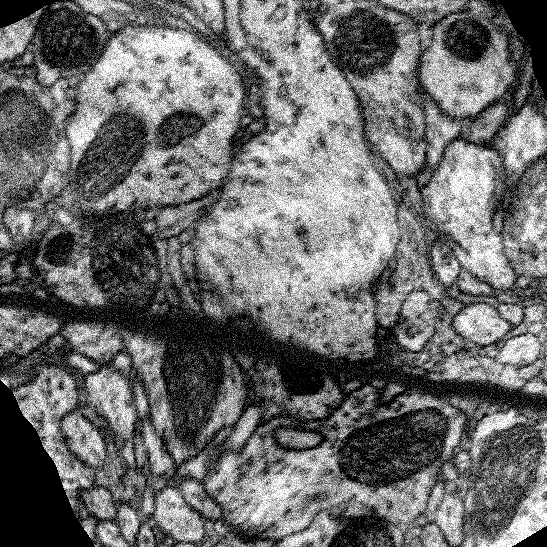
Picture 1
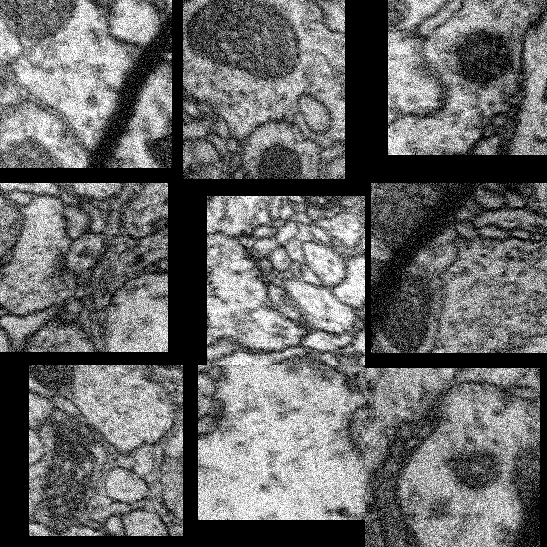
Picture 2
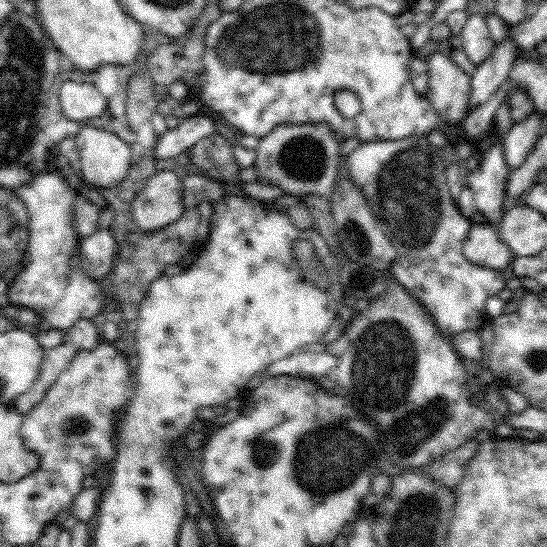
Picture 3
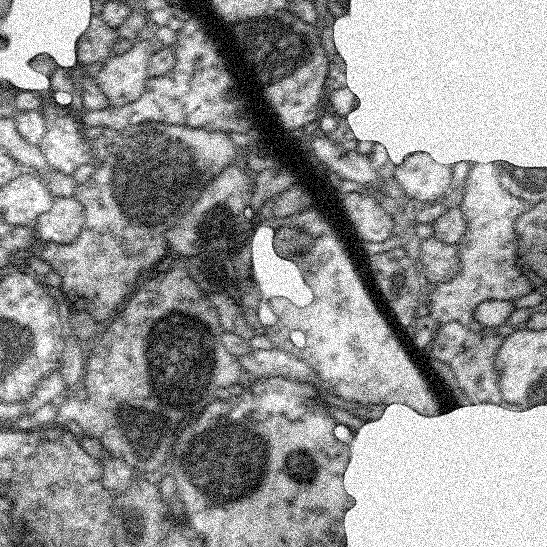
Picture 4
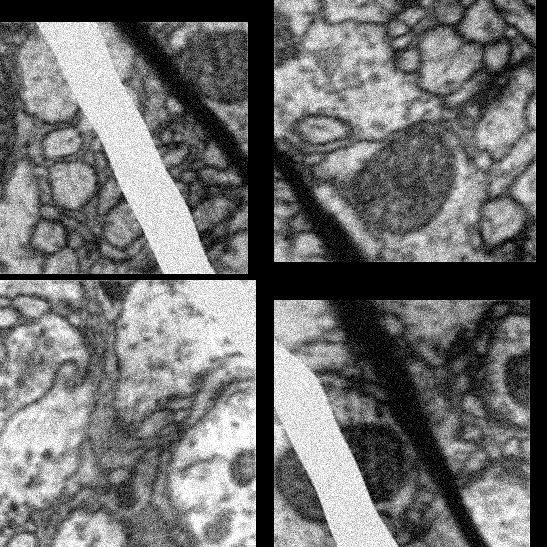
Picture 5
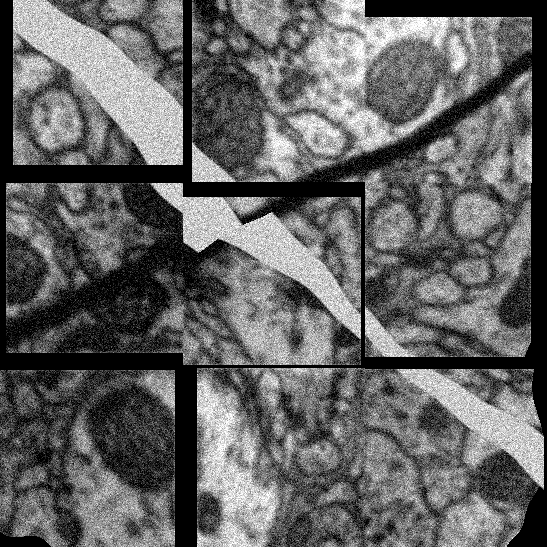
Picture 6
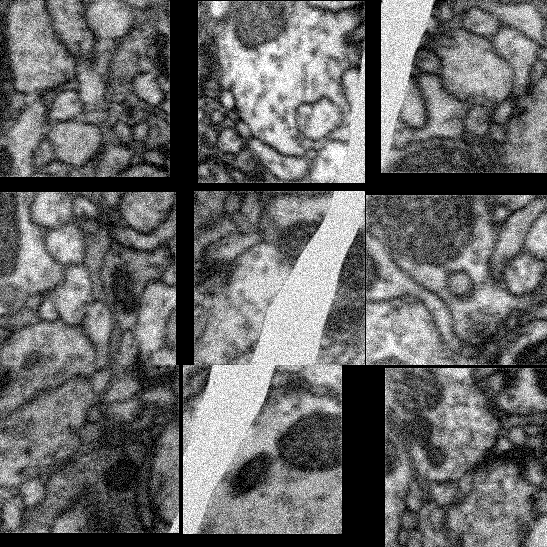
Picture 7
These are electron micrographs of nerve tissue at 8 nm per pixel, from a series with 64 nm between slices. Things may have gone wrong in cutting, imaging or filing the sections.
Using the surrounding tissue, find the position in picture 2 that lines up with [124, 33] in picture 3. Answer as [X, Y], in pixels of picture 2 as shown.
[151, 409]

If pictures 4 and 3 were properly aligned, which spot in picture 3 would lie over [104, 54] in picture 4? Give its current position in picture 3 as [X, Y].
[465, 54]

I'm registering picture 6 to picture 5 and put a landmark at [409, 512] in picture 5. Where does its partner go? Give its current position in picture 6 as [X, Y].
[60, 441]

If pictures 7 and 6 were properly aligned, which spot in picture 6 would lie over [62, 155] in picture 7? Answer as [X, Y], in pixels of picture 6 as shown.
[478, 233]

